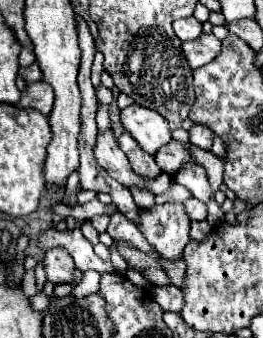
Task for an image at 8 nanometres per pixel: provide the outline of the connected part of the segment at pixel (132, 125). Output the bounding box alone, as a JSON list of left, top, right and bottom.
[120,105,172,155]

